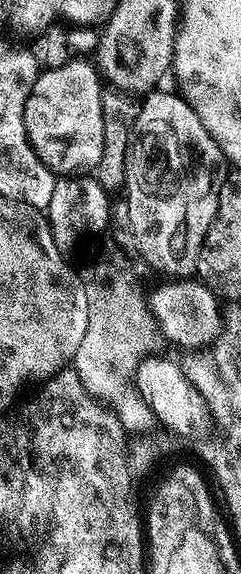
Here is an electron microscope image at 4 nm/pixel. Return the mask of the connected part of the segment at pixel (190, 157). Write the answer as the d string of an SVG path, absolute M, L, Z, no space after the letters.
M155 88L141 99L142 107L137 107L136 113L132 119L132 129L130 131L130 147L126 156L126 185L124 187L124 199L128 204L128 215L131 220L132 242L138 245L138 254L151 266L154 270L159 270L162 274L170 274L171 279L193 279L198 273L198 257L200 256L200 248L204 236L208 232L208 228L212 224L212 220L216 216L216 208L218 207L218 191L216 189L216 177L214 173L218 170L218 162L223 161L220 148L216 144L216 140L212 140L212 136L208 136L208 128L204 128L204 124L200 124L200 116L196 116L196 112L181 94L162 90L163 88Z

